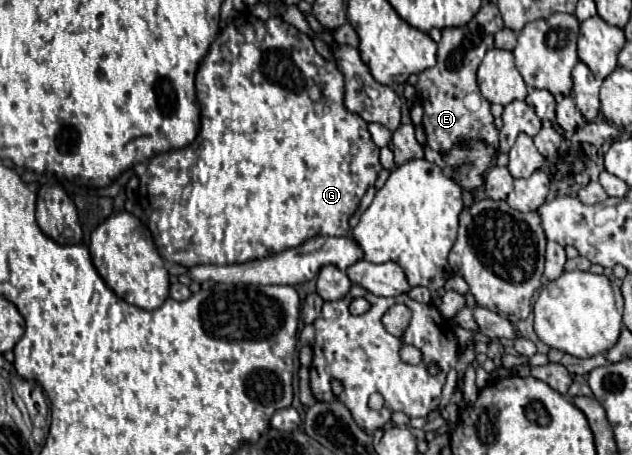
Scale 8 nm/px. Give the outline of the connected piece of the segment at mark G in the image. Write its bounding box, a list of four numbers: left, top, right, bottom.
[148,17,382,267]

